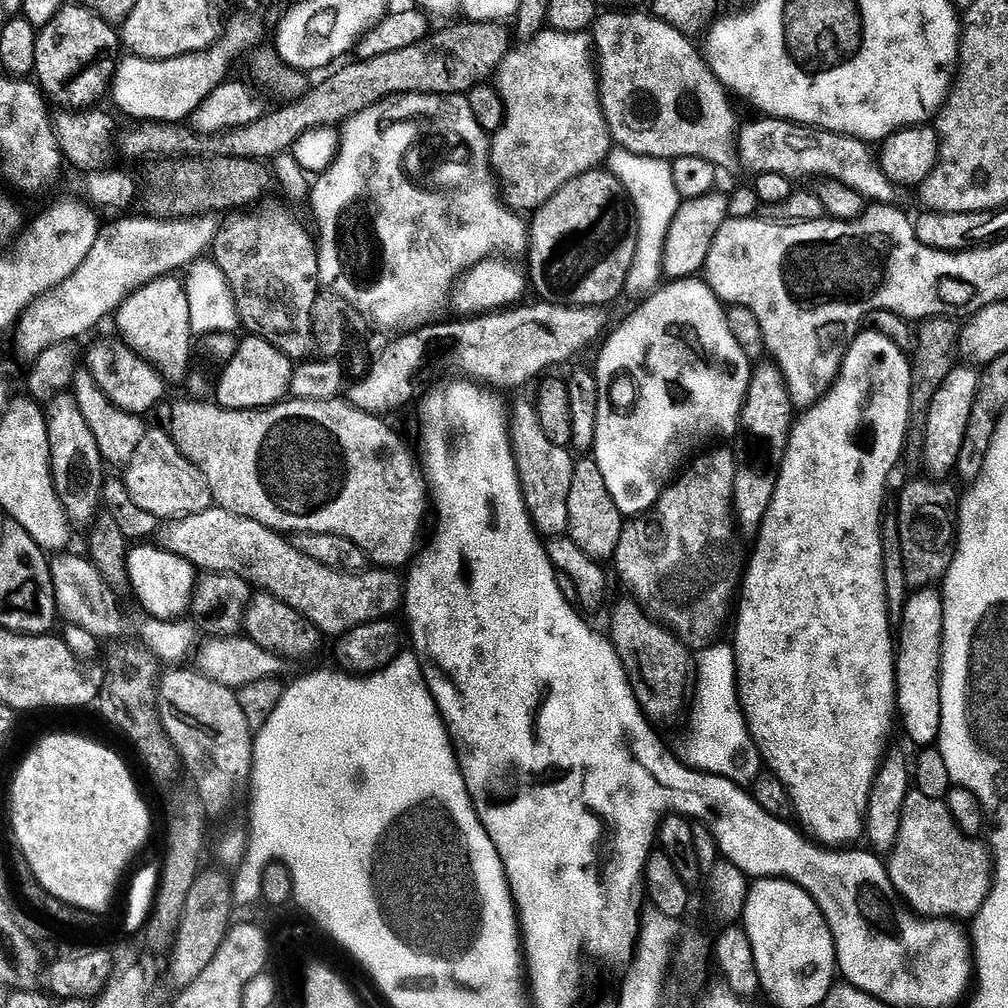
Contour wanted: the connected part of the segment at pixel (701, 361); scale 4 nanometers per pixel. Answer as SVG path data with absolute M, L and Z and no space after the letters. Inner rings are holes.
M693 278L691 280L674 280L665 283L663 286L657 287L645 300L648 301L637 312L630 313L617 328L615 325L607 333L606 339L598 348L600 357L597 358L596 364L594 363L596 381L600 391L594 459L598 470L602 470L602 478L606 478L606 490L610 490L610 498L614 498L618 510L626 518L640 518L651 513L655 509L656 503L660 501L660 495L665 488L673 483L677 473L693 457L703 453L705 449L715 445L717 442L728 442L724 440L730 439L735 432L739 433L741 431L740 415L744 409L744 399L748 393L754 367L753 361L748 361L748 356L744 353L744 348L740 345L739 338L732 333L732 328L728 325L728 316L724 313L726 311L725 305L708 289L707 283L703 279Z

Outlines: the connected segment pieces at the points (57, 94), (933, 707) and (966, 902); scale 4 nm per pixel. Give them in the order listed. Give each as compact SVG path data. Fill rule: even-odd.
M65 2L54 18L36 34L35 83L45 97L58 100L68 110L84 110L100 95L109 91L116 72L122 36L103 20L100 12L90 10L83 2Z
M935 587L913 591L905 603L904 617L898 627L896 652L896 712L904 723L904 732L917 746L932 746L939 741L942 726L940 693L940 653L944 650L944 597Z
M917 788L909 789L896 827L896 837L886 858L891 889L923 919L970 920L984 905L991 888L990 860L971 837L963 836L945 801L930 798Z

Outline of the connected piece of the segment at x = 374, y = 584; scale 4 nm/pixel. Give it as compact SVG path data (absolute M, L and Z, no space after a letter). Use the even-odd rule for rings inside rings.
M213 506L206 509L205 512L199 512L193 516L179 517L169 525L169 528L170 540L169 542L166 542L166 546L170 552L178 554L181 558L183 558L183 560L190 561L193 568L203 570L205 573L227 572L229 576L241 576L244 580L248 581L249 585L269 592L269 594L271 594L274 598L278 598L282 602L286 602L286 606L290 606L294 610L298 610L298 614L305 616L307 620L311 622L325 637L336 636L335 638L343 638L343 636L345 636L350 630L354 630L358 626L369 624L375 620L387 620L395 617L397 615L395 612L398 611L399 608L401 611L402 605L406 600L405 581L401 579L401 577L399 580L399 578L396 577L399 575L397 575L395 571L385 570L379 566L362 572L343 572L338 569L331 568L330 566L323 565L322 562L315 561L314 558L307 557L306 554L302 554L301 550L296 550L292 545L291 539L288 539L285 535L275 532L272 528L262 526L262 522L254 522L250 518L242 518L238 514L230 514L225 508L217 508Z

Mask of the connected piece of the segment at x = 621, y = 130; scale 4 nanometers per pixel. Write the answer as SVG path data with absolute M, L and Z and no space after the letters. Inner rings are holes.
M608 12L605 16L603 13L597 15L590 29L590 41L598 61L600 110L613 145L639 156L669 162L678 158L702 158L718 170L740 168L738 124L736 128L736 112L728 89L712 73L697 45L695 48L677 25L645 12Z

